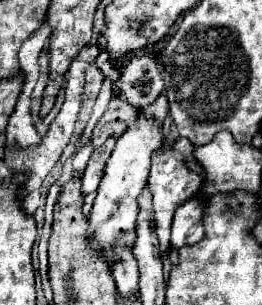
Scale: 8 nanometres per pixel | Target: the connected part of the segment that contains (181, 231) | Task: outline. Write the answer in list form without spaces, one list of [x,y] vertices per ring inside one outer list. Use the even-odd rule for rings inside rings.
[[[194,196],[186,200],[182,206],[178,206],[172,220],[172,248],[178,250],[186,244],[200,240],[200,232],[196,228],[202,224],[204,206],[206,206],[204,196]]]

